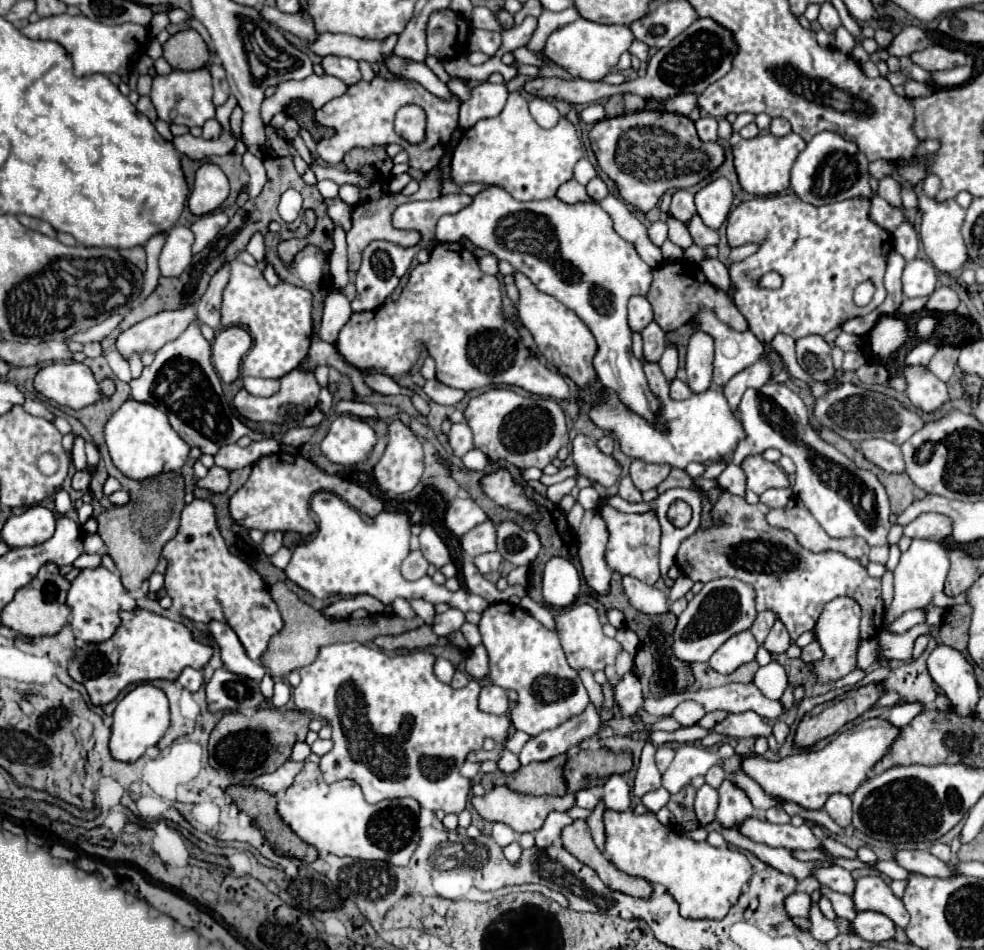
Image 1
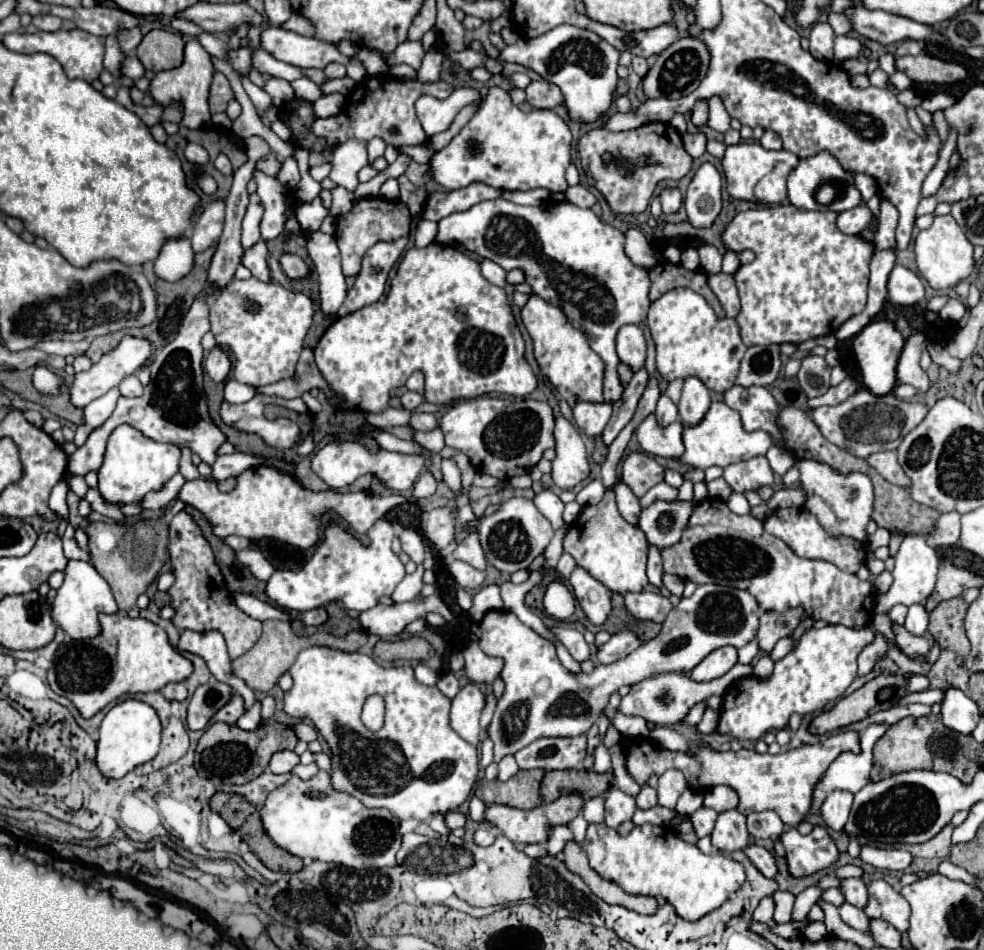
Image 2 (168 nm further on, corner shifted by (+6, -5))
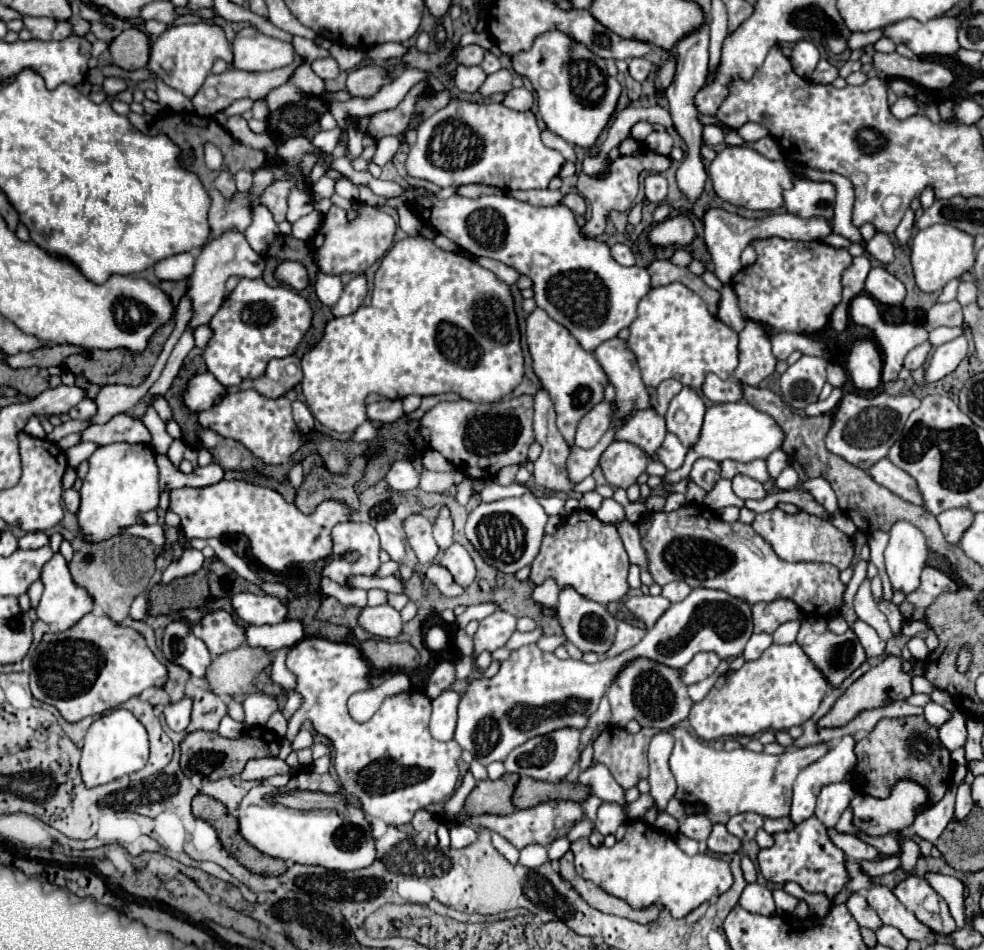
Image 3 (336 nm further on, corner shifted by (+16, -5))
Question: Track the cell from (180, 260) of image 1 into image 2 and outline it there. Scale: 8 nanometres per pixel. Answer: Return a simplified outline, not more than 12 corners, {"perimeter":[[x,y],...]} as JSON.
{"perimeter":[[188,238],[168,240],[154,260],[158,278],[176,282],[190,274]]}

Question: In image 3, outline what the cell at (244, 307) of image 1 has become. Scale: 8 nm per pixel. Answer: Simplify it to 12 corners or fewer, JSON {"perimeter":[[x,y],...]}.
{"perimeter":[[240,278],[210,320],[208,370],[262,378],[312,322],[292,288]]}

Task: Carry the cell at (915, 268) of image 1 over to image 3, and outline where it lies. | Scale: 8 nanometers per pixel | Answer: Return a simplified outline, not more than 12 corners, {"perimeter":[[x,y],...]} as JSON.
{"perimeter":[[884,266],[866,278],[866,294],[886,306],[906,298],[906,286]]}

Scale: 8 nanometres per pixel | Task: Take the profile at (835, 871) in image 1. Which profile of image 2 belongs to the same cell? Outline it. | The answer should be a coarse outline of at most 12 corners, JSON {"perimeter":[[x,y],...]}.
{"perimeter":[[844,878],[848,904],[866,906],[866,884],[862,878]]}

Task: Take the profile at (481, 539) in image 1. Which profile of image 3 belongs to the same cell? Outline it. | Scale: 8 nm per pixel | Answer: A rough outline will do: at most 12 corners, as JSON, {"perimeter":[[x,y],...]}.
{"perimeter":[[454,542],[440,556],[460,586],[476,578],[474,560]]}

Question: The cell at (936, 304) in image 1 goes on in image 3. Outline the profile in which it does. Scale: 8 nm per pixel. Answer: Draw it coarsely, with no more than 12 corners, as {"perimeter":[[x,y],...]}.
{"perimeter":[[934,304],[926,314],[928,330],[962,326],[962,306]]}

